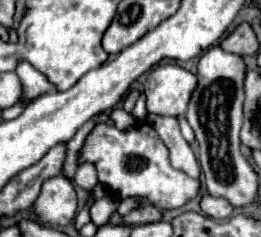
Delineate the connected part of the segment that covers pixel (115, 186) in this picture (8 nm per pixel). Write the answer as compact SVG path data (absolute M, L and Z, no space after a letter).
M96 123L78 153L78 165L94 163L98 171L98 181L104 183L114 197L124 199L140 195L162 209L182 207L186 201L194 199L200 193L200 183L170 165L168 147L162 143L150 123L136 125L128 131L118 131L114 125Z

